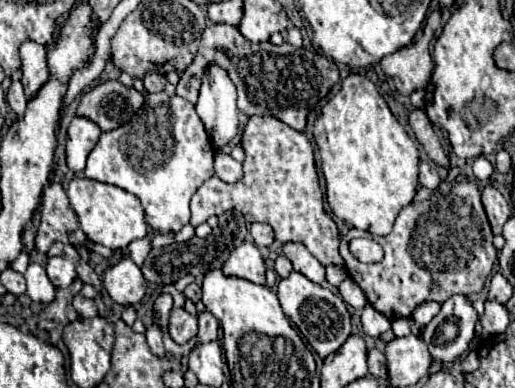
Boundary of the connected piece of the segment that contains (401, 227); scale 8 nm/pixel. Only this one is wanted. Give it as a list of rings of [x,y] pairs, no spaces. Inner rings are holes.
[[[458,176],[452,186],[440,184],[436,190],[420,188],[412,204],[404,206],[388,236],[372,236],[370,232],[352,228],[340,242],[340,254],[346,262],[350,278],[364,290],[368,302],[388,320],[406,318],[422,302],[444,302],[454,294],[472,296],[484,288],[484,282],[496,262],[492,230],[480,202],[476,182]],[[366,236],[384,248],[384,258],[376,264],[356,262],[348,244],[352,238]]]

